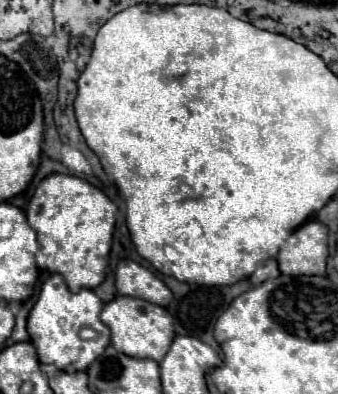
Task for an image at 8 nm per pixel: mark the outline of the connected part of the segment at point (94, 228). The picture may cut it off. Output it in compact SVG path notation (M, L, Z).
M50 174L44 178L26 210L28 224L38 234L38 268L62 274L72 292L102 284L112 248L116 214L116 204L90 182L70 174Z

